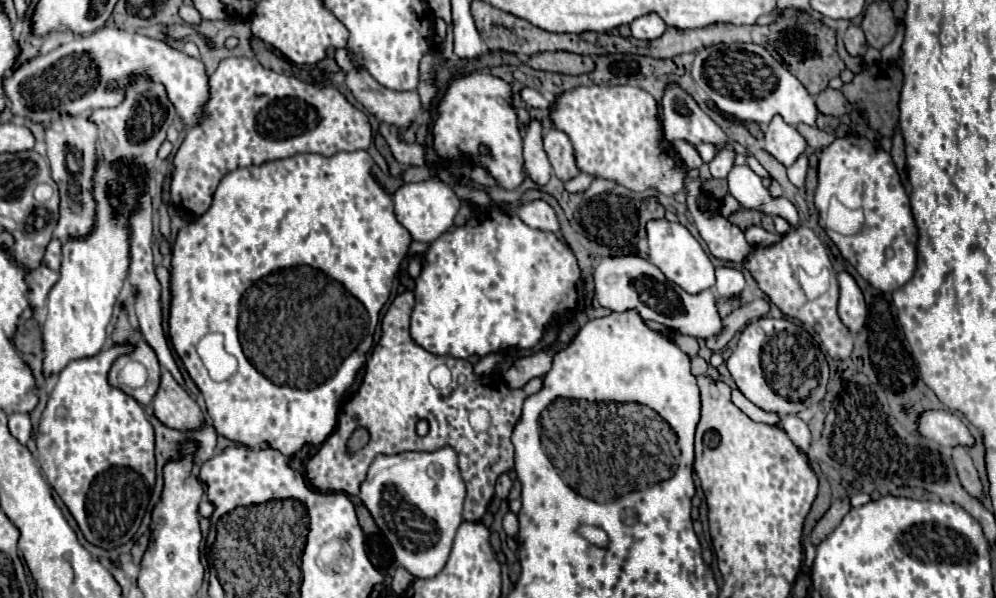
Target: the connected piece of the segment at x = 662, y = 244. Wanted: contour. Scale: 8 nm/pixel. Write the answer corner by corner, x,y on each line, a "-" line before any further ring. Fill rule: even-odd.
652,220
648,222
648,246
650,256
648,260
668,278
674,280
682,290
688,294
698,294
702,290
708,290
714,286
714,264
698,244
698,240
678,222
666,222
666,220

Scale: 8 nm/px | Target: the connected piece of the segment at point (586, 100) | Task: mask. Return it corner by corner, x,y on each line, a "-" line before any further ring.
576,86
558,96
548,118
570,138
578,170
592,178
614,180
634,192
652,188
664,196
684,192
686,180
698,178
698,168
684,170
664,138
658,100
638,86

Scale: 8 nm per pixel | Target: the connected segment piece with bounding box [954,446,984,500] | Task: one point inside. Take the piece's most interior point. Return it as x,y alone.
967,473

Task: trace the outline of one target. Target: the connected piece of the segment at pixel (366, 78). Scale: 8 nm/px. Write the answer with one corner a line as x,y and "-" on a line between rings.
352,68
346,74
346,84
356,100
378,120
404,132
412,126
422,110
418,92
394,92
380,86
366,70

